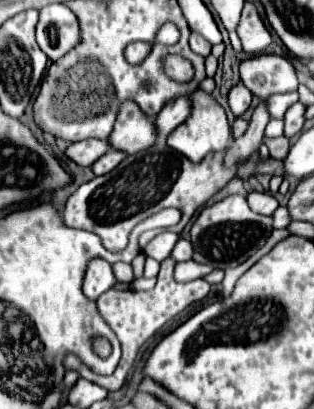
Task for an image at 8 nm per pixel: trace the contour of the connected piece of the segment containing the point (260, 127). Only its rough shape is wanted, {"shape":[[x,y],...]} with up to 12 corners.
{"shape":[[266,100],[254,108],[244,136],[232,142],[228,166],[240,164],[262,144],[270,114]]}

